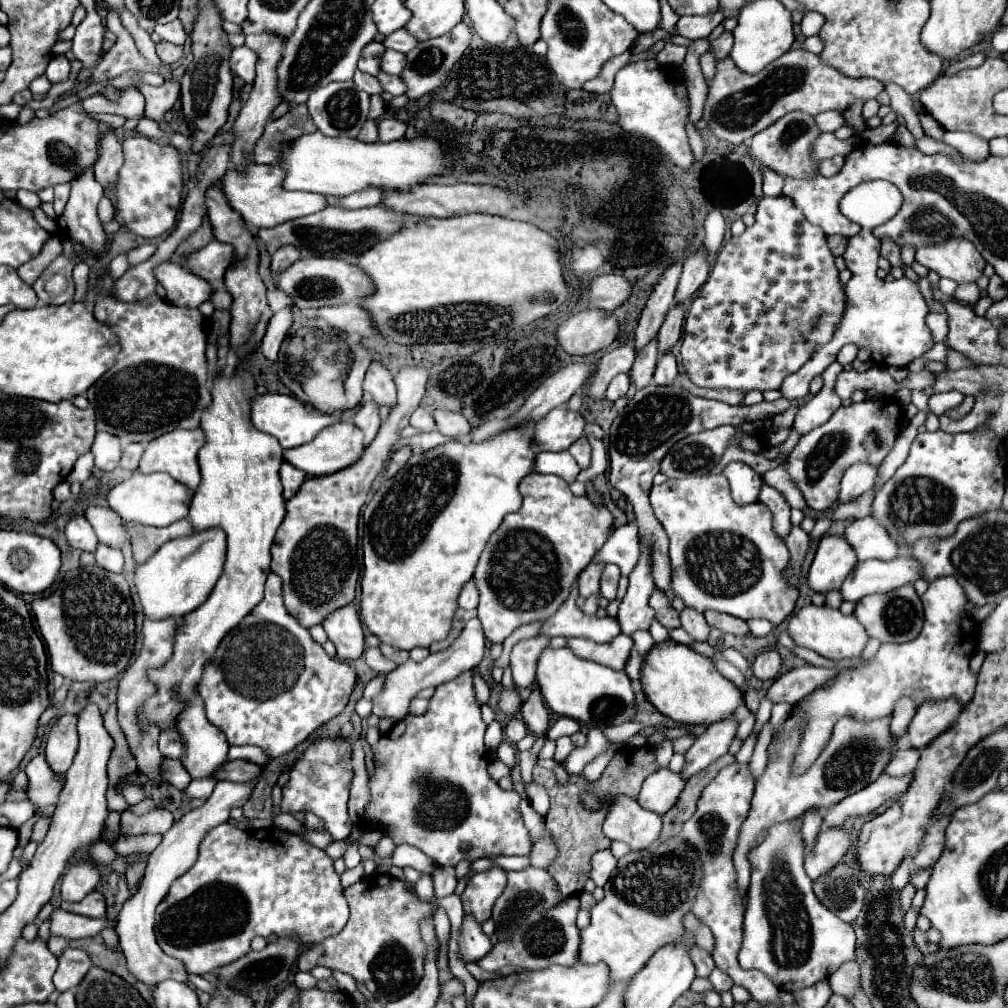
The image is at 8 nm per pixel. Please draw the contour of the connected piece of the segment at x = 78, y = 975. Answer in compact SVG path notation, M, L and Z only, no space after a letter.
M65 948L63 954L59 956L59 968L53 976L53 984L59 992L65 992L69 988L75 988L83 976L89 972L91 968L91 958L87 956L87 952L83 950L75 950L75 948Z

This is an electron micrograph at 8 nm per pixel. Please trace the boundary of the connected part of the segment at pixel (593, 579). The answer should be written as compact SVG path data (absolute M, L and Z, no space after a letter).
M591 562L579 576L579 594L583 598L599 592L599 580L601 580L601 572L603 572L605 564L603 562Z

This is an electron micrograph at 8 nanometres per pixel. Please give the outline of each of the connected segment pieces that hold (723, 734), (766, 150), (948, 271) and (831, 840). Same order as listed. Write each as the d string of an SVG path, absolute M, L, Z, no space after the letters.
M729 716L725 720L709 724L709 728L705 730L705 734L701 734L699 738L695 738L693 746L687 750L687 754L685 754L687 764L685 764L685 768L683 768L681 774L685 778L691 778L699 770L707 768L711 762L715 762L717 758L721 758L723 754L727 754L731 742L735 738L737 726L739 726L737 716Z
M789 112L769 128L761 130L759 134L753 136L751 146L749 146L749 156L753 162L761 164L763 168L769 168L777 172L783 178L797 178L797 180L813 180L819 174L819 164L821 160L815 160L813 154L813 144L819 138L819 126L815 118L807 112Z
M959 236L917 248L915 260L929 270L935 270L939 276L955 280L957 284L975 282L983 274L985 266L979 250L967 238Z
M823 826L813 848L805 854L805 872L811 880L821 876L827 868L833 868L853 846L853 836L847 828Z

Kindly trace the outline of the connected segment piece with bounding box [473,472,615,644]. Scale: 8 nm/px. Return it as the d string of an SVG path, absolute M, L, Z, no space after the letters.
M531 472L519 486L523 504L517 512L507 514L503 524L493 532L487 548L483 550L475 568L475 582L479 588L479 620L489 644L501 644L523 624L547 622L559 606L569 598L579 572L593 560L593 556L607 542L609 530L615 522L613 514L605 506L597 506L587 496L575 496L569 492L569 484L559 476L547 476Z

